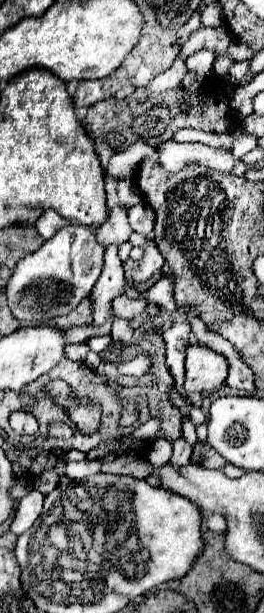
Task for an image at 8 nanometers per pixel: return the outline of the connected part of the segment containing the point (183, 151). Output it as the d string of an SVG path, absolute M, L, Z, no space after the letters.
M167 141L157 145L157 157L159 157L159 165L169 173L181 171L185 165L191 163L217 169L223 173L231 173L235 163L231 151L213 149L201 143L177 143L177 141Z

